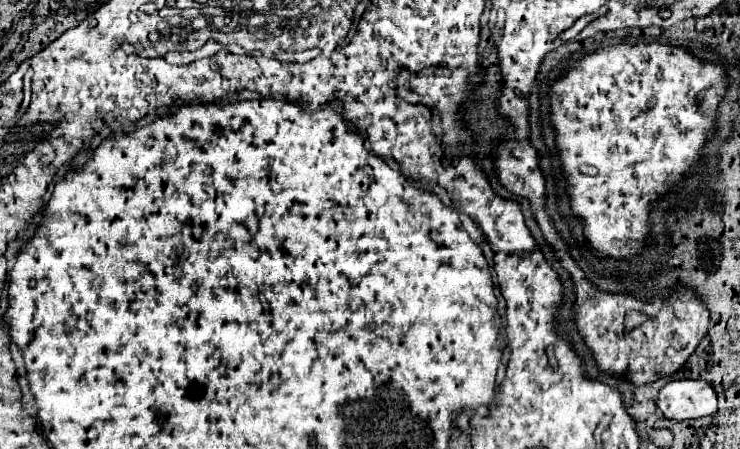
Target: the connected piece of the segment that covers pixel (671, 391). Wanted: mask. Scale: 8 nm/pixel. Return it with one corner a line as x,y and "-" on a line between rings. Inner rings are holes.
670,381
656,397
656,407
666,419
690,421
710,417
718,411
716,393
706,381

